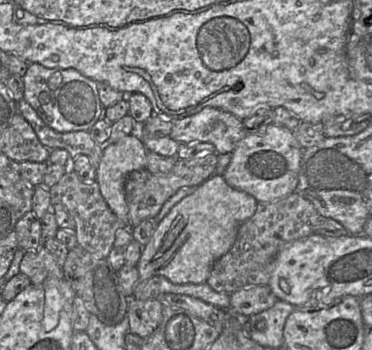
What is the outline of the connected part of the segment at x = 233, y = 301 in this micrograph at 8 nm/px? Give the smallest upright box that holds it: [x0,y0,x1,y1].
[230,285,277,317]

